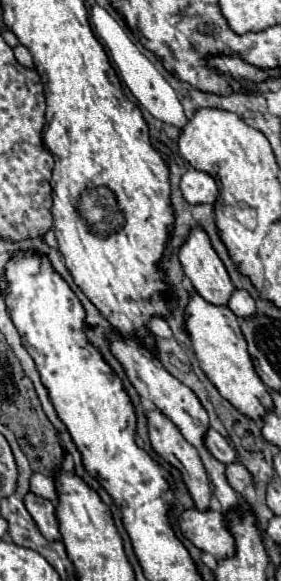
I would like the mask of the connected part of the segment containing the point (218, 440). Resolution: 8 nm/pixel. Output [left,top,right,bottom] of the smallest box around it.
[205,429,237,465]

